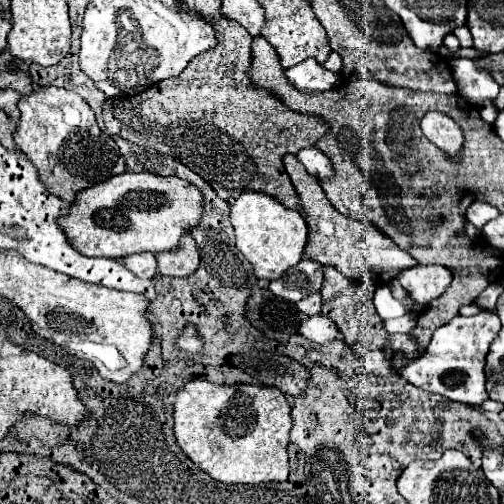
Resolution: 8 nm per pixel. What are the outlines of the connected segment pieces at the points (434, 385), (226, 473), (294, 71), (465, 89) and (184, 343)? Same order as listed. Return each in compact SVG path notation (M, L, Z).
M484 311L474 317L454 317L444 327L436 329L432 335L432 341L424 355L414 361L412 365L406 365L400 369L400 375L408 379L412 385L444 395L452 401L464 403L464 405L482 405L488 397L486 391L486 353L490 343L496 339L496 333L500 331L500 319L494 311Z
M204 379L186 383L174 403L174 435L180 449L210 477L222 483L268 483L288 479L288 433L292 429L290 403L280 389L256 385L214 385Z
M306 59L294 67L290 67L286 73L286 79L290 85L294 85L302 93L314 93L314 91L330 91L338 85L338 75L332 71L326 71L324 65L318 61Z
M450 59L448 61L458 85L458 93L476 105L484 99L496 99L500 85L494 81L488 69L482 69L472 59Z
M184 329L178 343L176 343L180 349L186 349L190 353L198 353L202 349L202 341L196 337L196 329Z

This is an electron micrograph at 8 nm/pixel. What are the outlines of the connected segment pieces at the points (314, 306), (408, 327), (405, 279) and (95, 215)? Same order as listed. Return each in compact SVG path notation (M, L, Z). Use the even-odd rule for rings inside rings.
M314 293L314 295L310 295L310 297L304 297L302 301L296 303L296 307L298 307L302 313L306 313L306 315L316 315L316 313L320 313L320 293Z
M408 314L399 318L386 320L384 326L387 332L391 334L409 333L416 327L416 320Z
M414 265L396 275L404 291L408 293L412 305L406 305L408 311L414 305L428 305L432 299L440 297L452 282L452 273L440 265Z
M124 171L100 185L82 189L70 203L66 215L58 217L58 227L66 233L70 245L86 257L120 259L142 251L170 251L202 217L200 191L178 177L160 177L152 173Z

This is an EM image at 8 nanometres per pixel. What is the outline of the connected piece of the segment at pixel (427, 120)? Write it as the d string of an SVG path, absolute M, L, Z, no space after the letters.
M430 111L424 115L422 133L450 157L456 157L462 149L462 129L448 115L442 115L438 111Z

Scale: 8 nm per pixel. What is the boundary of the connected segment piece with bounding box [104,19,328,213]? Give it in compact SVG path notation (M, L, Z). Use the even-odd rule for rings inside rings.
M218 19L212 21L212 27L216 31L216 47L194 57L180 73L188 75L188 93L180 89L184 85L180 81L160 81L160 85L154 85L140 95L106 99L106 133L182 161L228 203L236 201L244 191L256 191L302 213L298 195L284 171L282 157L286 153L298 153L304 147L313 147L314 141L326 133L328 125L318 117L306 117L286 109L286 105L268 91L250 85L248 69L252 37L238 21ZM182 101L188 101L188 113L186 109L184 113L170 113L164 109L166 115L158 119L162 107L174 109L174 105L180 105Z

